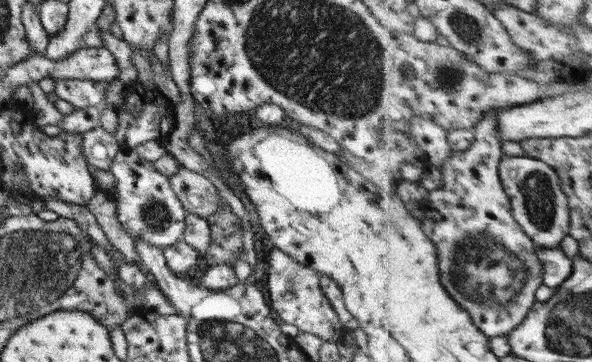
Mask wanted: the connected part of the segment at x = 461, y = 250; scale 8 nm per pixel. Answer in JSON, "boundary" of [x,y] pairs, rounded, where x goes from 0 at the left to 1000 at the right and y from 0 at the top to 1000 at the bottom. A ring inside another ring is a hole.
{"boundary":[[[838,298],[838,304],[828,304],[819,309],[818,329],[801,354],[802,381],[797,401],[787,417],[765,417],[758,439],[745,459],[747,503],[743,519],[735,525],[735,530],[726,530],[721,558],[728,564],[715,564],[711,577],[720,586],[716,608],[725,616],[715,616],[715,630],[718,641],[728,652],[728,663],[735,663],[735,674],[742,674],[742,729],[743,729],[743,765],[747,785],[753,790],[753,801],[762,807],[762,818],[787,854],[799,878],[801,895],[807,898],[811,909],[824,931],[840,928],[858,928],[868,906],[880,898],[889,881],[890,870],[900,843],[904,843],[904,807],[917,790],[917,724],[910,718],[907,680],[902,674],[899,657],[883,635],[883,627],[870,608],[867,564],[863,558],[861,541],[856,536],[855,522],[848,506],[848,489],[845,486],[845,450],[851,434],[851,420],[848,412],[848,387],[843,376],[841,362],[841,309],[846,301]]]}

